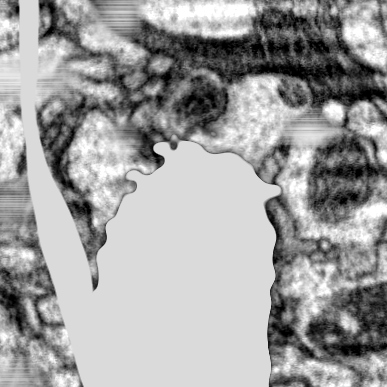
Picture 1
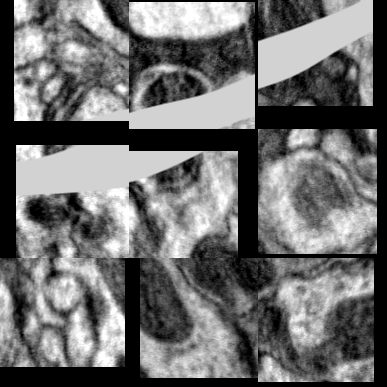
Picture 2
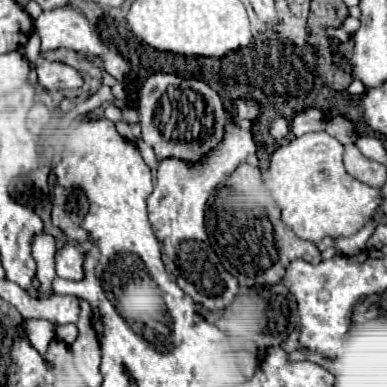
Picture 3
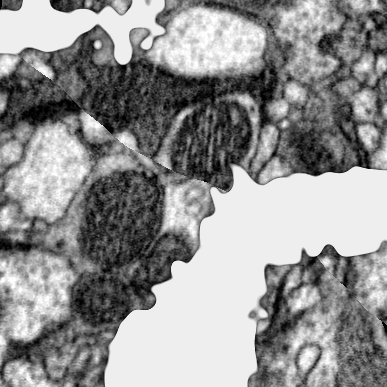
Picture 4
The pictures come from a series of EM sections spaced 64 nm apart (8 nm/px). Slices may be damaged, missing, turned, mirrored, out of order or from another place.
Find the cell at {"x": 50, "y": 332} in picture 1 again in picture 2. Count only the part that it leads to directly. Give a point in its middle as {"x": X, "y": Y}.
{"x": 81, "y": 340}

